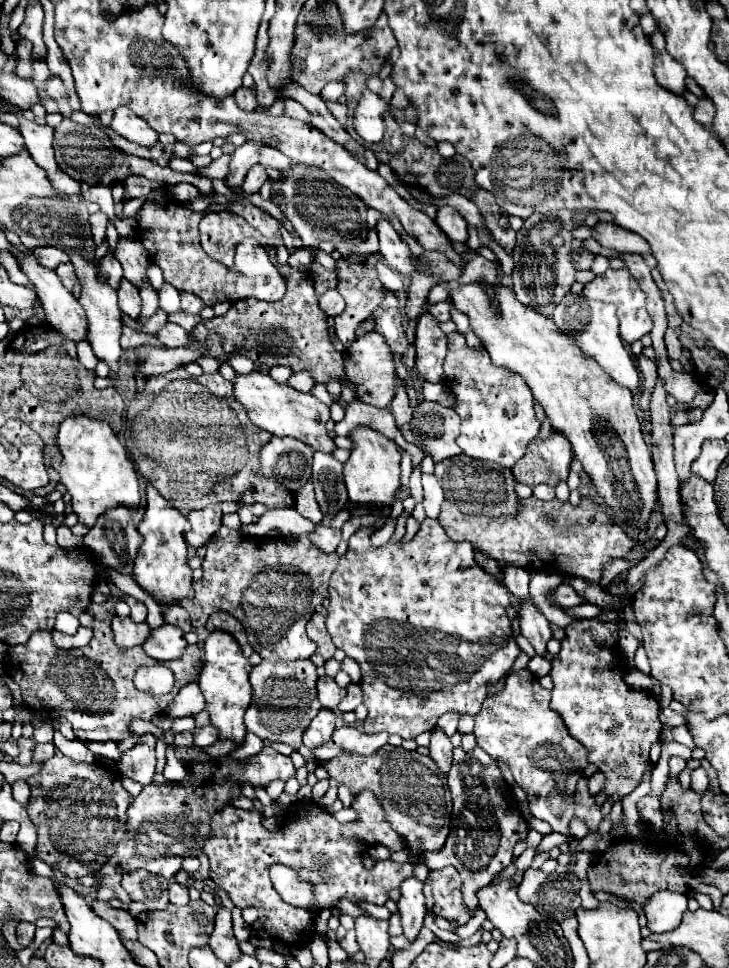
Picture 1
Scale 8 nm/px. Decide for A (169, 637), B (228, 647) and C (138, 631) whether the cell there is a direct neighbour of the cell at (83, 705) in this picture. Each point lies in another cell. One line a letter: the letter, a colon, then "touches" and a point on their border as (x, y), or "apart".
A: touches (149, 655)
B: touches (201, 663)
C: touches (116, 643)

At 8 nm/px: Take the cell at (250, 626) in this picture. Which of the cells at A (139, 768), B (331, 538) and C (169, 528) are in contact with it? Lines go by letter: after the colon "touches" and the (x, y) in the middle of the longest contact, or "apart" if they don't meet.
A: apart
B: touches (325, 551)
C: touches (189, 598)

